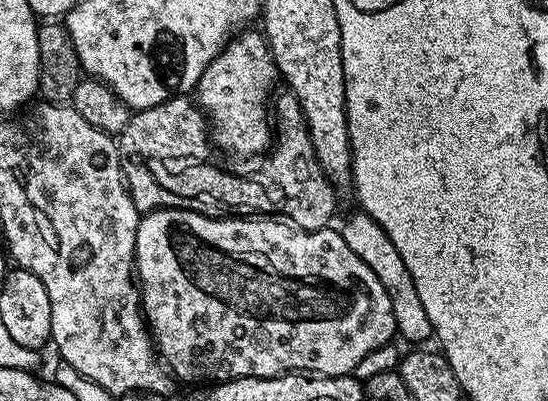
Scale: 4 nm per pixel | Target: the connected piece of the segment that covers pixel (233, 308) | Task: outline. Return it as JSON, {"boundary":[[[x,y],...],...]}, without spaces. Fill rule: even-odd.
{"boundary":[[[160,207],[140,218],[135,242],[135,273],[143,317],[160,360],[180,384],[207,385],[212,380],[271,379],[274,375],[288,373],[351,375],[364,357],[378,347],[388,346],[396,338],[393,305],[390,304],[385,286],[373,269],[369,269],[369,265],[349,249],[338,230],[300,231],[290,222],[278,223],[277,220],[275,217],[216,217],[214,214],[188,211],[183,207]]]}

